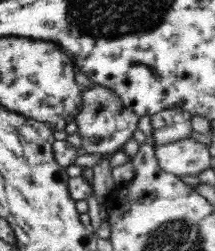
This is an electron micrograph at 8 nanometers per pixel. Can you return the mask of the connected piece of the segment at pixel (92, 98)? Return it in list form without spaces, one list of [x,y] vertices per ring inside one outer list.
[[[93,83],[89,90],[82,93],[82,105],[76,116],[78,133],[83,139],[82,148],[91,155],[112,155],[120,151],[127,140],[134,138],[138,118],[133,111],[127,110],[121,97],[113,90]]]

